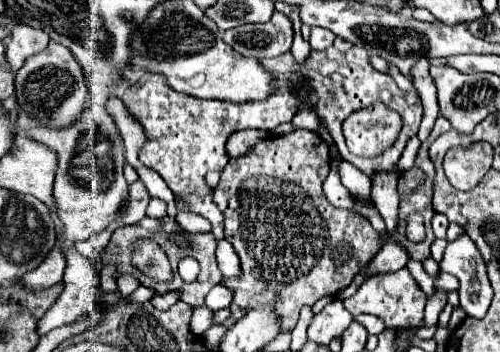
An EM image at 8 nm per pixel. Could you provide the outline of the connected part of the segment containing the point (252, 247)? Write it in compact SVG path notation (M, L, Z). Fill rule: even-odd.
M438 117L430 137L420 145L414 167L418 167L424 173L424 183L420 187L416 187L412 194L400 199L398 225L392 235L388 235L388 233L380 235L378 231L372 229L368 219L364 219L362 215L358 215L354 211L338 209L326 199L326 195L322 191L322 183L328 175L328 147L312 131L296 129L290 133L266 137L264 141L258 141L246 155L230 159L228 165L224 167L224 171L220 173L218 187L214 189L214 203L224 213L226 241L230 241L232 247L236 249L236 253L240 257L240 267L242 267L242 275L226 277L220 281L224 287L234 291L232 303L236 303L244 311L252 311L262 305L270 305L280 315L280 333L284 333L284 331L294 329L294 325L298 321L298 313L304 305L312 305L326 295L336 295L338 291L346 289L352 283L352 279L360 273L360 269L370 259L374 259L374 255L380 251L384 241L394 239L400 243L400 247L406 249L410 259L426 261L431 255L432 241L435 240L431 221L435 213L432 205L432 181L434 181L436 171L434 171L434 163L428 157L428 147L438 135L446 133L448 129L450 129L450 123L444 117ZM410 213L422 213L422 217L424 217L424 223L426 223L426 241L424 243L412 243L404 237L404 229L406 229L404 219Z

